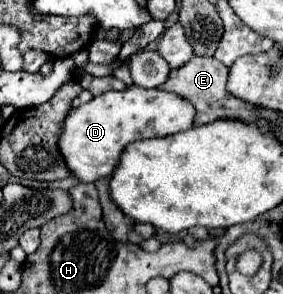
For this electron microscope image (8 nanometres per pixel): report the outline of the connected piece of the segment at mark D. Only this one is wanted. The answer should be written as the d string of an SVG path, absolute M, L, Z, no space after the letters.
M131 85L125 91L107 91L73 109L65 119L65 131L59 137L59 149L71 173L83 183L93 183L101 177L113 175L121 153L129 143L187 131L193 127L193 119L195 109L181 95L171 95L163 89Z

